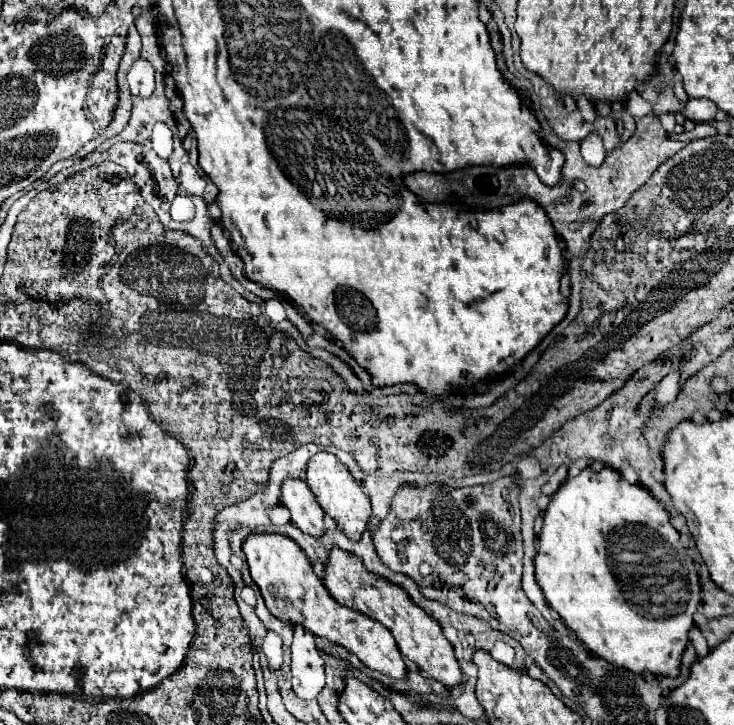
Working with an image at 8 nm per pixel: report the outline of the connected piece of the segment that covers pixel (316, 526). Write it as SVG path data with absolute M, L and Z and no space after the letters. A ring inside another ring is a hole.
M288 476L282 482L282 504L290 510L292 522L310 536L320 536L324 532L324 510L316 502L314 494L308 490L308 484L300 478Z

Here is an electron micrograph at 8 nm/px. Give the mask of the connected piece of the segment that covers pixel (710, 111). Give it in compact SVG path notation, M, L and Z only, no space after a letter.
M688 100L686 104L686 118L692 122L712 122L718 108L710 100Z

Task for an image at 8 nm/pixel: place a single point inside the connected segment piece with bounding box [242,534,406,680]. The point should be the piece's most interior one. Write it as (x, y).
(292, 592)

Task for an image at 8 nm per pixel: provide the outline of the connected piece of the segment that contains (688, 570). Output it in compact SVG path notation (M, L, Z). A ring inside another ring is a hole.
M582 468L578 476L568 476L558 490L550 496L550 504L542 514L544 524L538 534L538 552L536 552L536 582L542 588L548 604L560 614L560 618L566 622L570 630L576 632L578 640L596 656L604 658L606 662L612 662L614 666L624 666L632 670L634 674L642 674L648 670L650 674L662 674L662 676L676 676L680 666L680 656L688 644L688 630L694 626L694 612L700 602L700 584L698 584L698 572L688 556L688 550L680 544L680 534L670 524L670 514L664 508L664 504L654 498L642 484L630 484L622 474L618 474L614 468Z

